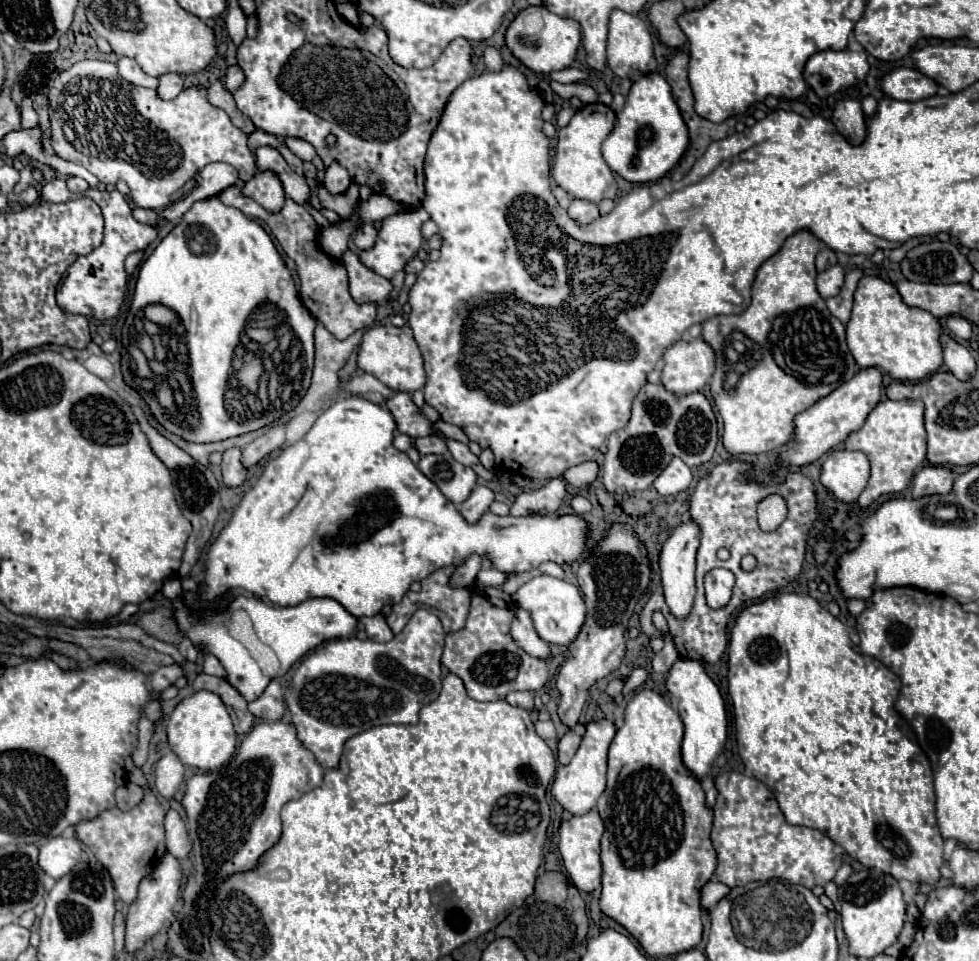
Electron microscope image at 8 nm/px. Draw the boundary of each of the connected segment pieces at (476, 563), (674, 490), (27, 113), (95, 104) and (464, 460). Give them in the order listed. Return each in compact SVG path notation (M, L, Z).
M470 555L456 571L454 575L450 577L450 585L452 587L470 587L478 575L478 571L482 569L482 563L484 563L484 557L482 555Z
M674 457L674 459L670 461L670 465L654 479L652 487L654 487L660 495L668 497L668 495L678 495L680 491L686 491L690 483L692 483L692 479L690 479L690 469L684 465L682 459Z
M26 97L26 101L22 101L20 111L22 111L22 127L36 127L38 125L38 115L32 107L30 97Z
M84 59L76 65L72 65L68 71L62 71L56 79L54 79L54 85L48 93L48 101L50 101L50 129L52 129L52 147L56 151L58 157L62 159L68 159L68 161L74 161L74 163L80 163L84 165L92 175L96 175L104 185L116 185L118 181L124 181L130 191L132 191L132 199L134 199L134 205L136 207L142 207L142 209L164 209L168 207L170 203L174 203L174 197L176 193L196 177L196 173L200 173L208 163L214 163L214 161L222 161L222 163L228 163L232 165L236 171L238 171L238 177L240 181L250 181L252 175L256 173L256 165L254 165L254 155L252 151L248 149L248 137L238 129L234 127L230 121L230 117L218 109L218 107L212 107L208 101L206 101L206 91L200 89L200 87L188 87L184 89L176 99L172 101L162 101L154 89L144 89L144 87L136 87L132 83L128 83L126 79L122 79L118 75L118 67L114 63L108 63L108 61L92 61L92 59Z
M448 439L448 441L446 441L446 445L448 445L448 451L452 453L452 457L454 457L458 463L468 465L468 467L474 467L474 465L478 463L478 457L476 457L476 455L472 455L472 453L470 453L470 449L468 449L464 443L454 441L454 439Z

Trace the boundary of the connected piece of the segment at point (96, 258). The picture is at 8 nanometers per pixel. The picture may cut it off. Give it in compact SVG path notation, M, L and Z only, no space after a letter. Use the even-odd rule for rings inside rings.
M52 179L40 191L40 197L44 201L50 201L50 203L62 203L62 201L68 201L68 199L74 199L74 197L80 197L80 195L90 197L100 205L104 221L106 221L104 241L102 241L102 245L98 249L94 249L92 253L88 253L84 257L78 257L76 263L72 263L68 267L66 275L62 277L62 281L60 281L60 285L56 289L56 301L68 313L88 315L88 317L96 317L96 319L110 319L110 317L118 315L120 305L124 301L126 281L128 281L128 275L126 275L126 269L124 269L126 255L130 255L130 253L134 253L138 249L146 249L156 239L158 231L154 227L138 223L132 217L132 209L126 203L124 195L120 191L116 191L116 189L98 191L96 187L90 187L84 193L74 195L74 193L68 191L64 179Z

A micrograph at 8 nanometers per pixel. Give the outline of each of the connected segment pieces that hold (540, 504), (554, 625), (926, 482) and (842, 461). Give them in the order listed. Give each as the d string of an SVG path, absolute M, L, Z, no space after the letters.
M554 477L540 489L520 493L516 497L514 505L510 507L510 515L514 515L514 517L528 515L528 513L550 515L550 513L558 511L564 497L566 497L566 483L562 481L562 477Z
M538 575L538 577L530 579L512 595L512 599L520 607L530 611L536 633L544 641L556 643L556 645L568 645L570 641L574 641L584 623L584 617L586 617L586 607L584 607L580 589L564 579L556 579L550 575Z
M926 465L914 477L912 495L922 497L922 495L934 495L934 493L940 493L940 495L950 493L954 479L956 479L956 473L950 467Z
M834 449L822 465L820 481L836 499L852 503L858 499L870 477L870 461L862 451Z

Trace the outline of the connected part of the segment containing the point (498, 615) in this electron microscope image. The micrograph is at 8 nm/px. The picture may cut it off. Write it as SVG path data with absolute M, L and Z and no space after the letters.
M474 593L466 627L446 635L442 665L464 681L468 695L476 701L496 701L510 691L538 691L550 677L548 661L530 657L510 637L512 613L512 607L494 607L486 595Z

